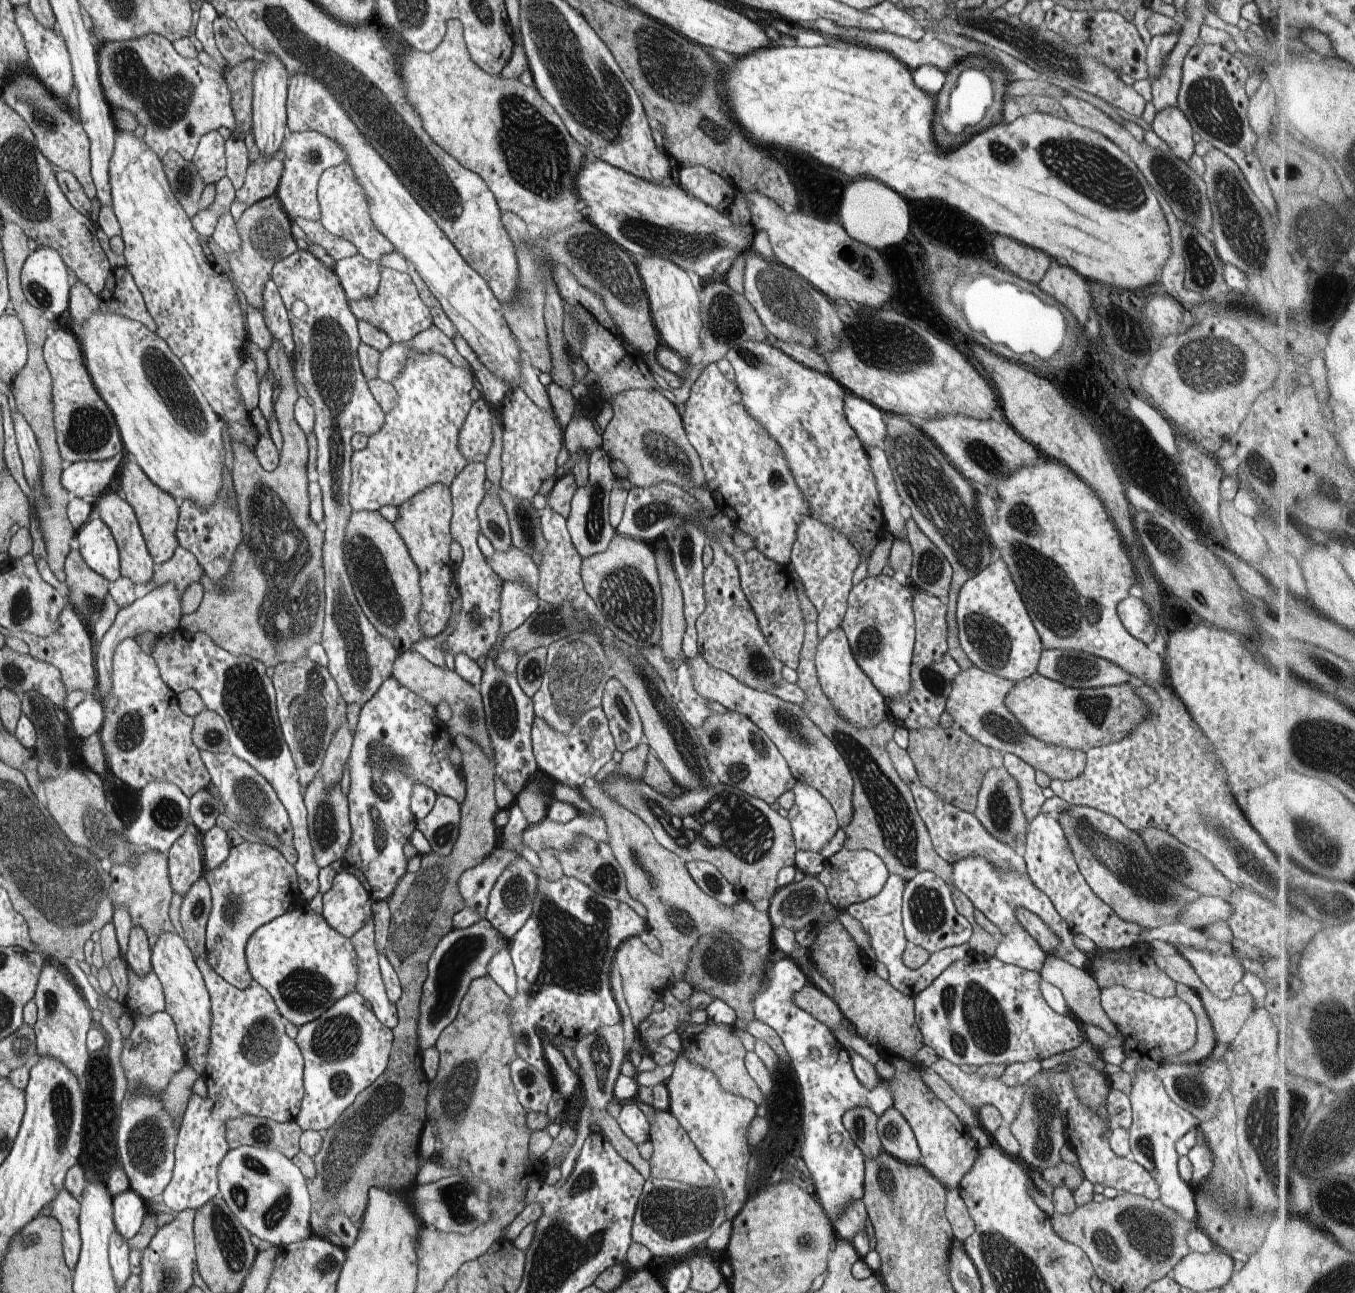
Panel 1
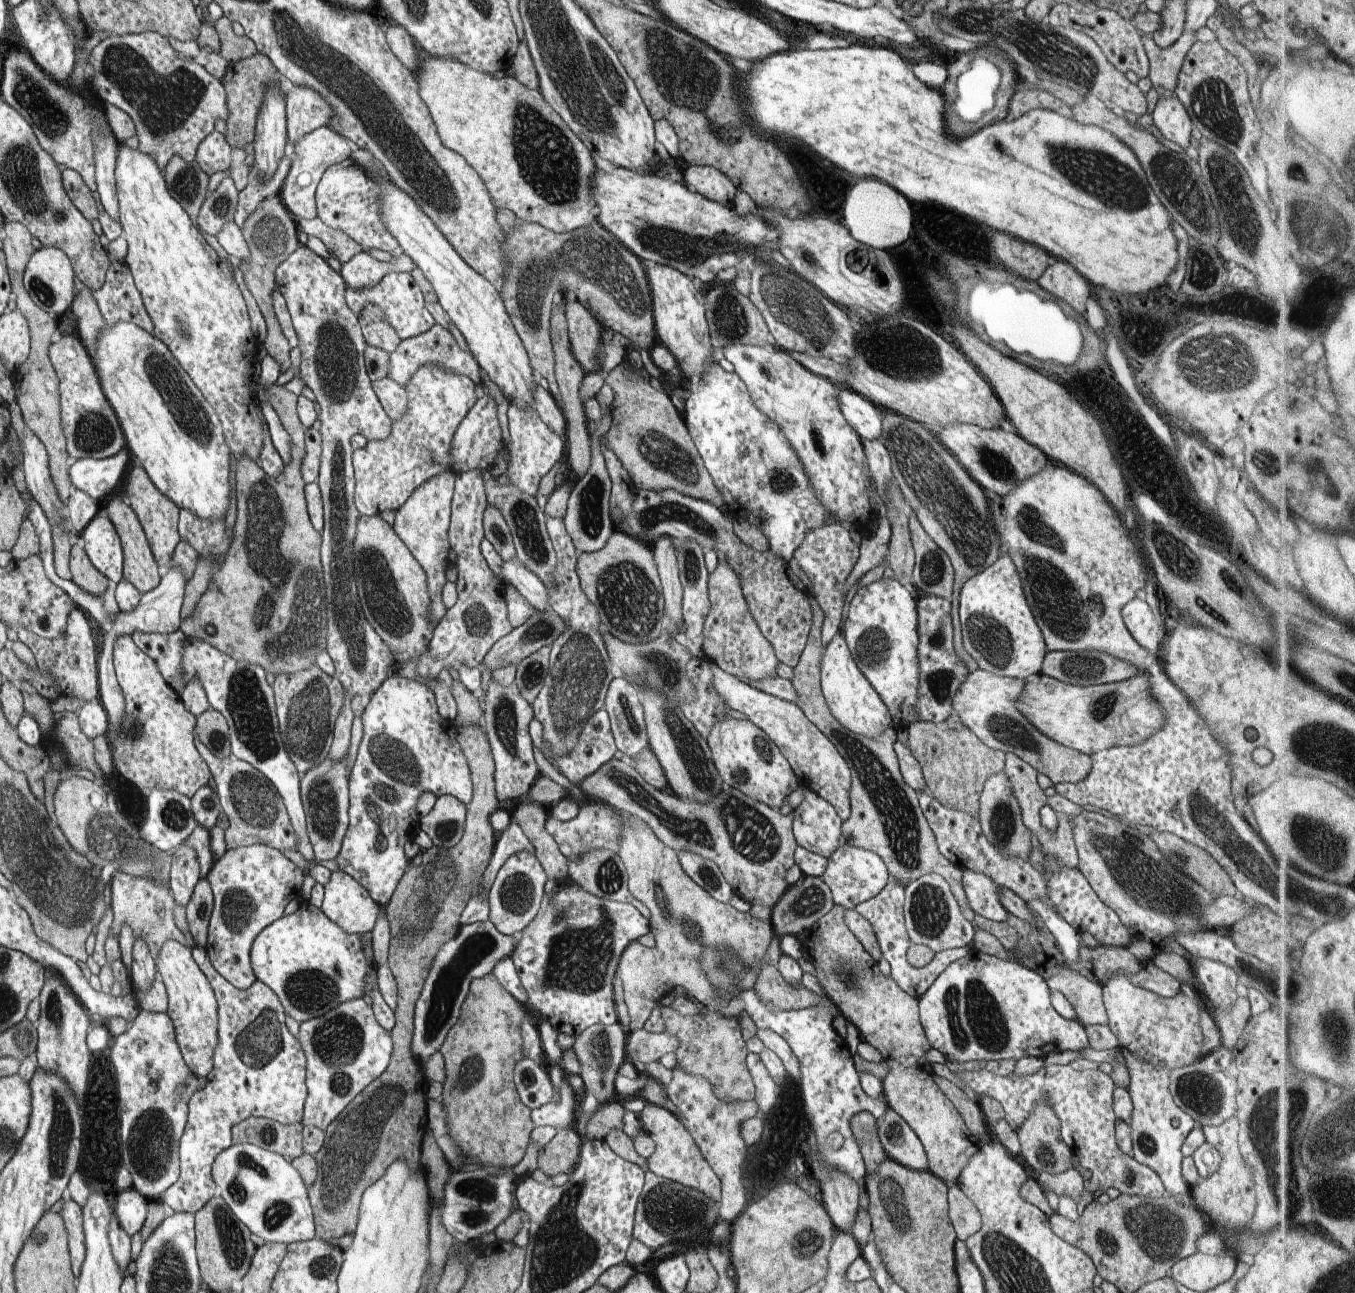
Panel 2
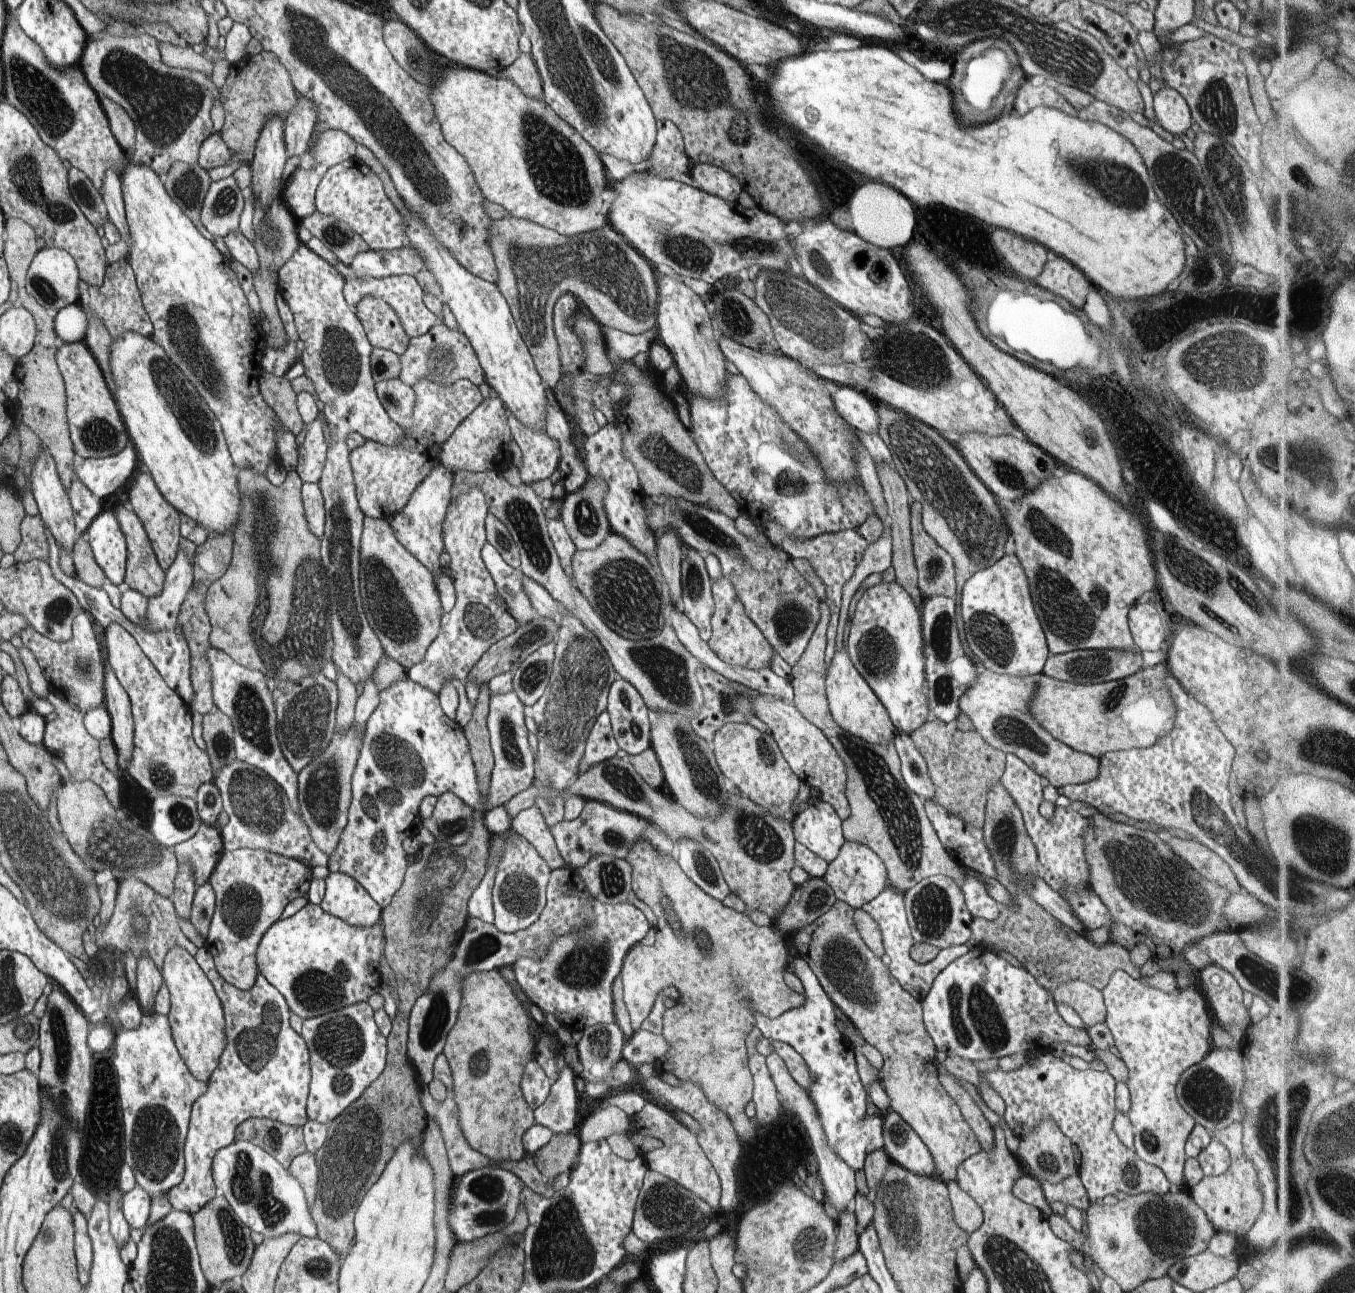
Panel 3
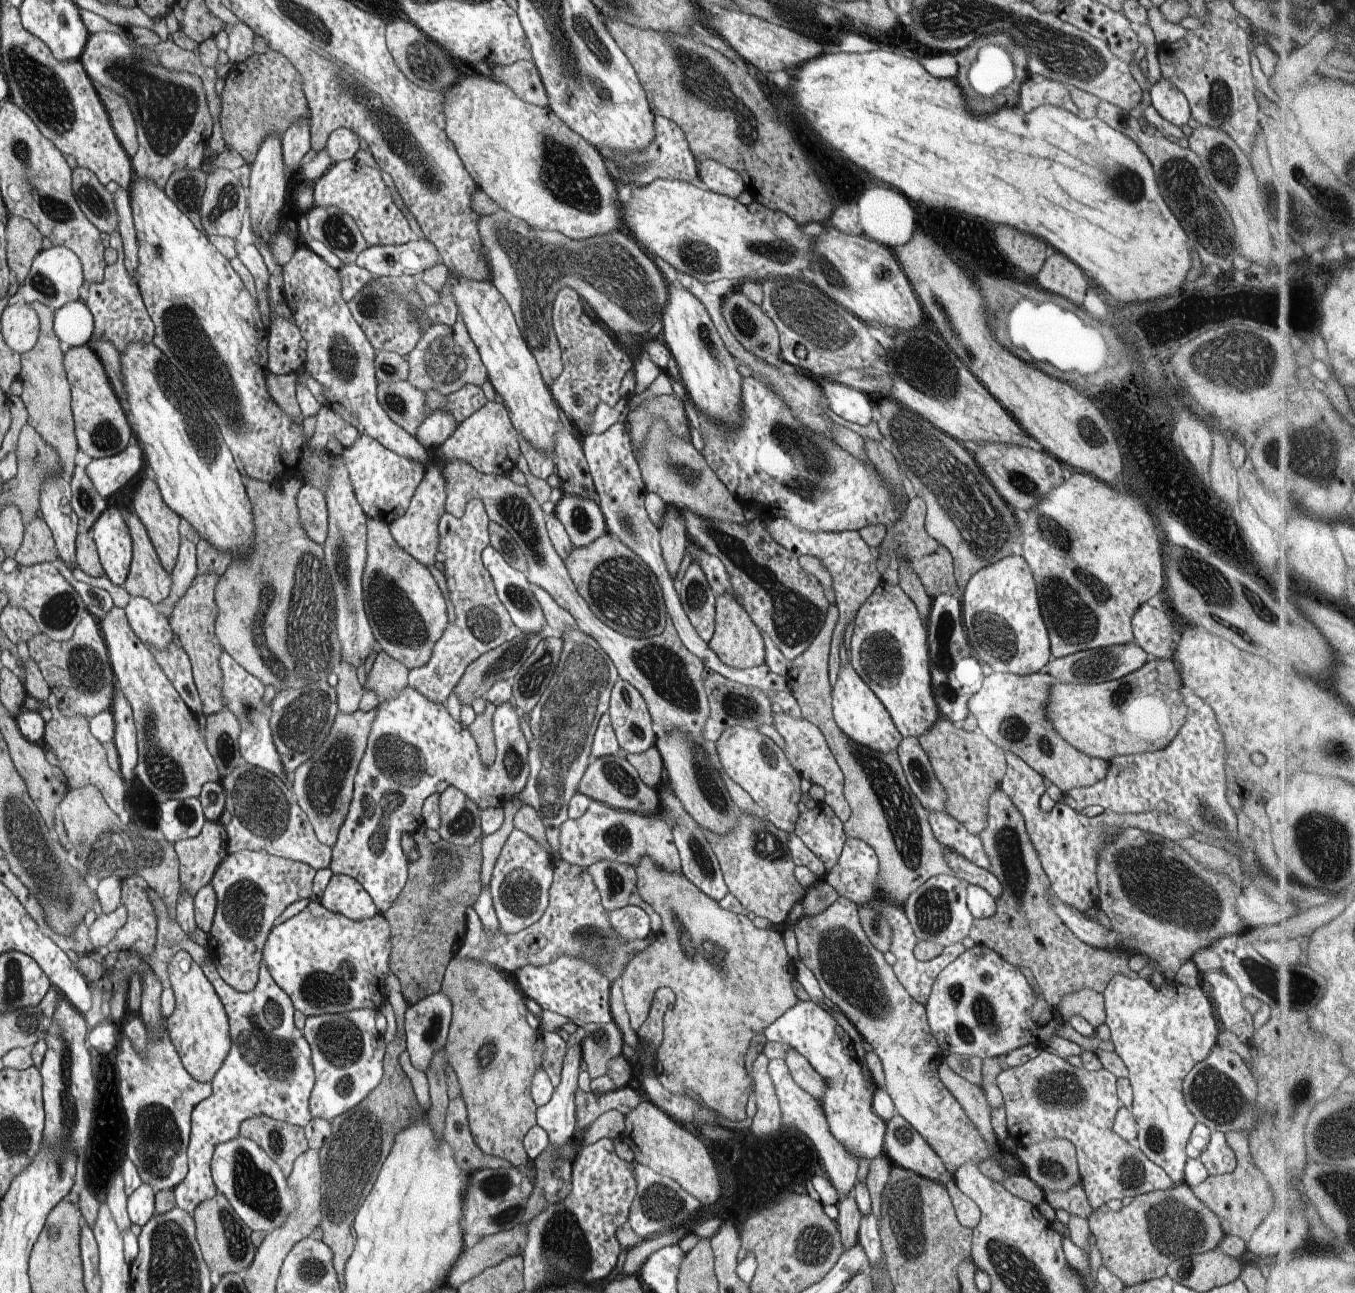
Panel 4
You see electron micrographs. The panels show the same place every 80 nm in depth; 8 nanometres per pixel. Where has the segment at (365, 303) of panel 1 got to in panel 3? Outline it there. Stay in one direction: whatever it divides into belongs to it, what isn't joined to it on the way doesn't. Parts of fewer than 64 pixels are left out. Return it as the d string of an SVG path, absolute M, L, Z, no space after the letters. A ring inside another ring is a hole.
M338 261L335 267L340 268L340 272L344 272L344 282L346 282L344 284L344 298L346 298L347 304L352 304L352 308L356 308L358 302L367 295L382 297L397 312L405 331L412 337L422 336L434 325L439 325L442 322L424 304L424 292L412 275L392 275L384 276L384 278L374 278L373 276L352 278L355 272L350 266Z

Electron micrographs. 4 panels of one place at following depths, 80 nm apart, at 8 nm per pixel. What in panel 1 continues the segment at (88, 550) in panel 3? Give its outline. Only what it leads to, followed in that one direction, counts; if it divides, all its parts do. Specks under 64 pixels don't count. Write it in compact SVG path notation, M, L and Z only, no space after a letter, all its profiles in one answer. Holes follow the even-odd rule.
M78 548L72 549L71 554L68 555L65 572L67 573L65 583L69 586L68 596L71 598L71 606L79 610L84 620L95 624L100 618L102 602L108 594L107 577L100 576L100 573L90 568Z

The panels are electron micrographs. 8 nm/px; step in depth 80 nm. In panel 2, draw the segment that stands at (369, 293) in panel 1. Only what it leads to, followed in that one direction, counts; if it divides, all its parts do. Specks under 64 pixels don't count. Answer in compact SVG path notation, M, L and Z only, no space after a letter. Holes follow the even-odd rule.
M363 250L348 262L343 262L339 271L350 288L364 288L378 284L388 273L410 273L416 267L417 264L406 253L399 260L393 258L392 261L385 262Z

